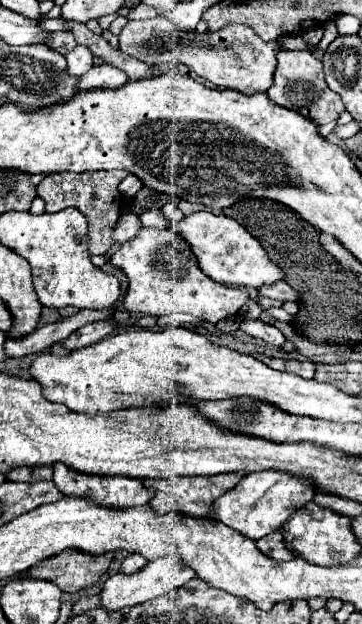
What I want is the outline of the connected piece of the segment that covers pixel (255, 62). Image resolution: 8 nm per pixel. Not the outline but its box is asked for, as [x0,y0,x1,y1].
[120,16,280,94]

